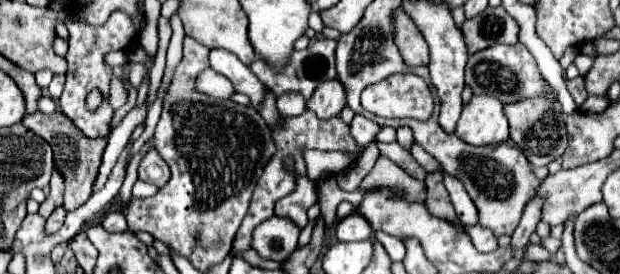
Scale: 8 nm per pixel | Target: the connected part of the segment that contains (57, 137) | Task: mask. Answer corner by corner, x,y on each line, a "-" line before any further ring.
55,111
53,115
45,115
45,113
31,113
31,115
25,115
21,119
21,123
25,127
29,127
33,133
37,133
39,137
43,137
51,147
53,147
53,153
55,153
55,167
61,169
63,177
65,177
65,203
63,207
67,211
73,211
77,209
79,205
83,205
87,199
89,199
89,193
91,193
91,185
97,177
97,169
101,165
101,155
105,151
105,145
107,145
107,139
89,139
85,137
75,125
73,121
69,121
63,113

